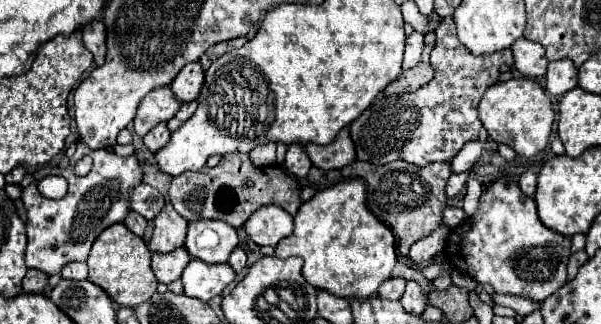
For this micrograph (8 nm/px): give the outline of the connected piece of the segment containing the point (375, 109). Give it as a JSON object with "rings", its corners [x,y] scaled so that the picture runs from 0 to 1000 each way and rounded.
{"rings":[[[737,56],[727,86],[727,130],[717,160],[717,204],[724,235],[717,253],[691,284],[631,296],[591,377],[581,383],[581,407],[594,463],[594,494],[617,506],[647,506],[654,494],[674,494],[691,512],[710,512],[717,500],[750,500],[754,481],[784,426],[797,420],[797,309],[830,235],[830,204],[854,204],[850,154],[824,167],[790,173],[760,117],[754,56]]]}

